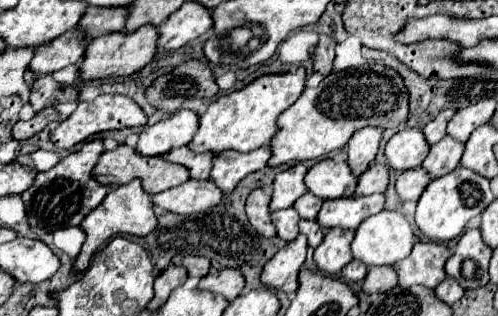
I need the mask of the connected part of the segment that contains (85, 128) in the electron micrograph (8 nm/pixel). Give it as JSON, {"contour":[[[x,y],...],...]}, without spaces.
{"contour":[[[101,94],[97,96],[93,102],[79,102],[75,112],[71,114],[71,118],[67,122],[61,122],[59,126],[55,126],[49,134],[51,142],[57,148],[73,148],[75,144],[87,140],[93,134],[105,132],[105,130],[123,130],[123,128],[135,128],[135,126],[145,126],[147,124],[147,116],[143,114],[143,110],[137,106],[135,100],[127,98],[127,96],[119,96],[119,94]]]}

